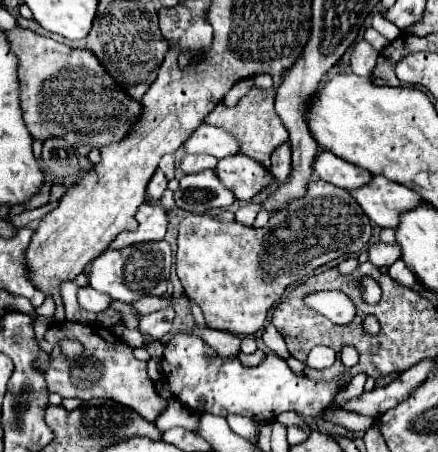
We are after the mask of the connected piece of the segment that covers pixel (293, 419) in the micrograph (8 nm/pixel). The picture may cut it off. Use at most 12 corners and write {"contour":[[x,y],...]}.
{"contour":[[282,412],[276,420],[284,426],[308,428],[304,418],[294,412]]}

